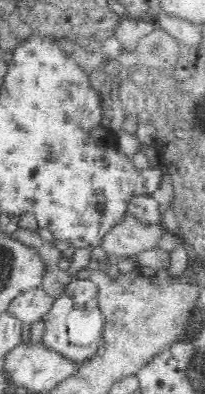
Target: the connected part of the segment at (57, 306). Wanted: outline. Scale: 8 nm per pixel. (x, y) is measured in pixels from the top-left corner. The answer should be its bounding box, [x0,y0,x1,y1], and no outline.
[41,279,105,367]

